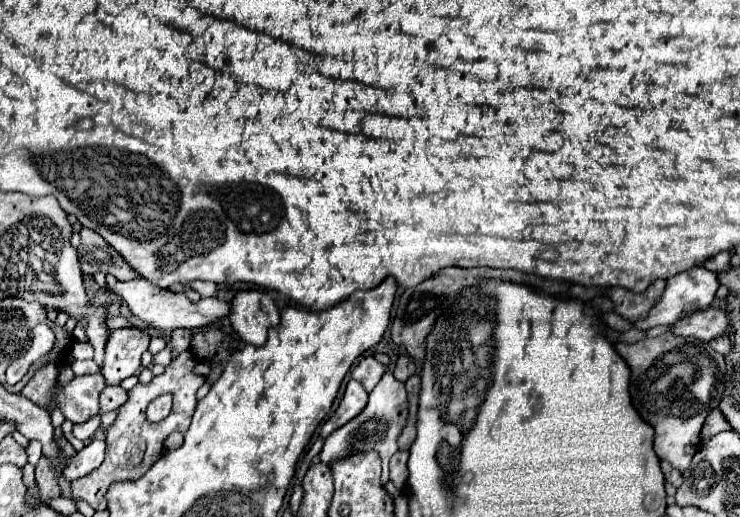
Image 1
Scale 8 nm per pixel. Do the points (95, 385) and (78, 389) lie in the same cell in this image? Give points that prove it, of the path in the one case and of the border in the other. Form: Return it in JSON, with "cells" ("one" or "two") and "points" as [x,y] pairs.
{"cells":"one","points":[[86,386]]}

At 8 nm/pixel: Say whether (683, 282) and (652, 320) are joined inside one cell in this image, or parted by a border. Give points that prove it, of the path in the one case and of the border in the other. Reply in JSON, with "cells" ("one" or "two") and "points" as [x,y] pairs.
{"cells":"one","points":[[672,307]]}

